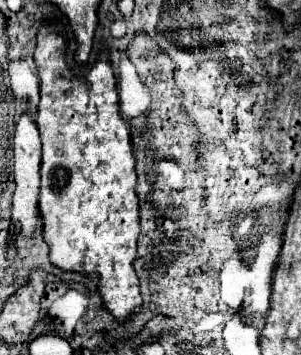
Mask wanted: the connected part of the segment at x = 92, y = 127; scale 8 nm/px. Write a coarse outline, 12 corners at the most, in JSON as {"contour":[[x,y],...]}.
{"contour":[[40,26],[36,126],[50,262],[142,296],[136,158],[110,50],[78,82]]}

